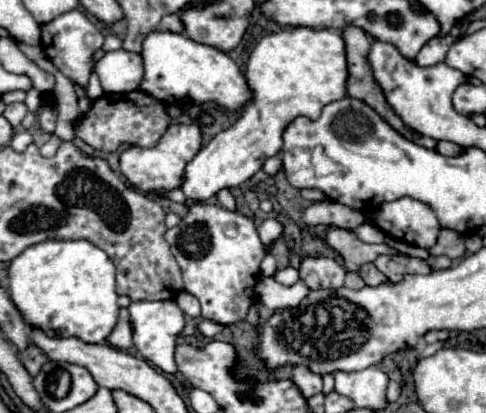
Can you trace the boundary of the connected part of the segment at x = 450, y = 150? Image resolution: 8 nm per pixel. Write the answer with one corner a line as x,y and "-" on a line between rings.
438,142
436,152
442,156
458,156
458,154
462,154
462,148
454,142

